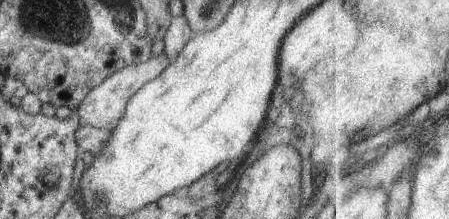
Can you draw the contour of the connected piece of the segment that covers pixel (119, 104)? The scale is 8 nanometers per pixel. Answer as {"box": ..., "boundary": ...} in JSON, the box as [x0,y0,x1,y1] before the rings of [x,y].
{"box":[77,52,169,131],"boundary":[[[165,52],[157,57],[150,57],[145,63],[138,65],[130,65],[116,71],[111,77],[108,77],[103,83],[100,83],[96,88],[84,97],[84,101],[78,105],[77,111],[80,117],[80,126],[98,127],[113,131],[118,127],[118,123],[124,117],[126,105],[128,101],[135,95],[146,83],[159,77],[166,67],[169,65],[168,55]]]}

